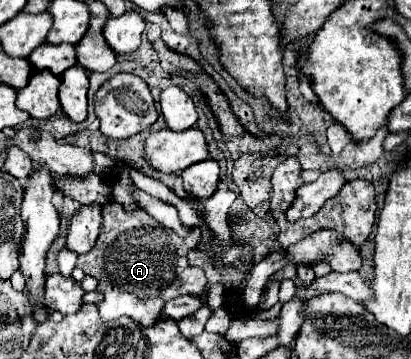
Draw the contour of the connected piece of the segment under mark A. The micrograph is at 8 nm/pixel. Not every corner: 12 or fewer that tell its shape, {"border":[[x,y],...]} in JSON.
{"border":[[103,206],[77,268],[99,280],[103,322],[159,320],[187,280],[187,238],[147,212]]}

